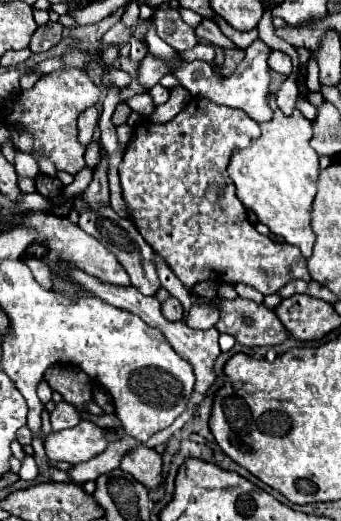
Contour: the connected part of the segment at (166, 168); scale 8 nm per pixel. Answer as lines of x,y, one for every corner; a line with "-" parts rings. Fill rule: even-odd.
202,98
190,100
184,108
188,110
182,110
168,124
150,124
142,120
126,144
124,160
118,166
118,176
128,216
138,232
152,246
152,250
164,258
164,264
186,288
192,288
202,280
214,280
220,284
244,282
268,296
276,294
290,280
300,278
310,282
312,278
308,274
306,260
298,248
286,242
272,242
250,224
246,208
236,196
236,186
226,172
232,152
236,152
236,148
246,148
260,136
258,122
250,120
250,116
238,108
220,106
-
190,108
196,108
196,112
190,114

